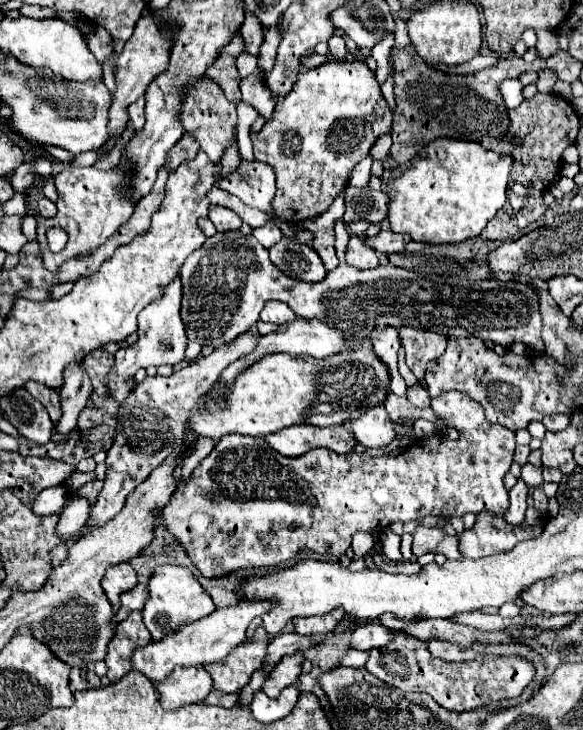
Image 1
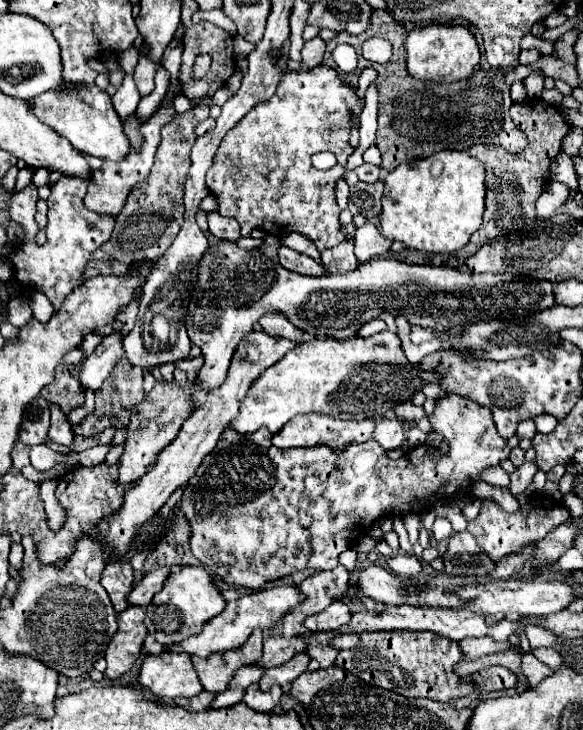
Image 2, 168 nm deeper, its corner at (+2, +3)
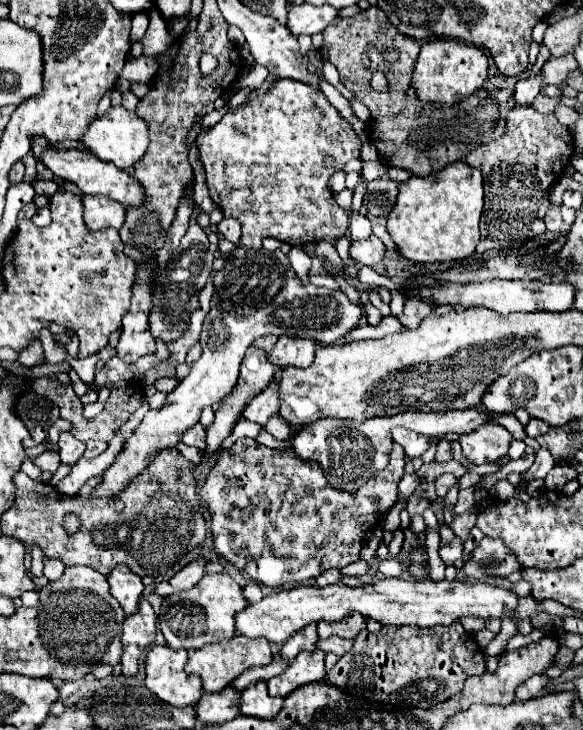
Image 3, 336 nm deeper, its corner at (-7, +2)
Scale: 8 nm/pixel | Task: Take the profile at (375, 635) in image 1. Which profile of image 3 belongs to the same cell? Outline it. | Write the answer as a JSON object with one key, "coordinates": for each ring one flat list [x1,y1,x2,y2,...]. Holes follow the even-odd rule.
{"coordinates":[[330,637,330,639,320,639,318,641,318,647,326,653,338,653,338,655,344,655,346,651,352,649,352,641,346,641,342,637]]}

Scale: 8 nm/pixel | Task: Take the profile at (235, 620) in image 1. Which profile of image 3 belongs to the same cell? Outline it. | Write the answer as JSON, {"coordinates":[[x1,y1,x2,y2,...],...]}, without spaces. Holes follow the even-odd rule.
{"coordinates":[[382,579,370,585,346,587,342,583,326,587,296,587,290,591,280,591,274,597,264,597,260,603,248,605,236,615,236,633,246,637,266,637,268,641,282,645,292,633,300,631,308,623,318,621,342,621,350,613,360,613,372,617,382,625,414,625,414,627,436,627,450,625,458,621,460,615,490,615,502,617,514,611,518,597,498,585,470,583,470,581,414,581,414,579]]}

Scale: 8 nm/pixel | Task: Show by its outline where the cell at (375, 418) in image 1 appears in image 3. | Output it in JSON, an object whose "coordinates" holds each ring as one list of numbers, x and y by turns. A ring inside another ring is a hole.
{"coordinates":[[396,427,396,429,392,429,392,439,394,439,394,443,400,443,404,447,404,451,410,459,414,459,414,457,420,457,430,447,432,437,408,431,404,427]]}

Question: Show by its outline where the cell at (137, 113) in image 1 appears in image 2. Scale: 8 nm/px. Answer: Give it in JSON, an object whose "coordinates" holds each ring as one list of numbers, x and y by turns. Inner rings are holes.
{"coordinates":[[125,74,123,84,117,88,115,96,113,96,113,106,115,106,117,114,121,116,121,120,131,116,135,112,135,108,138,107,139,100,141,100,141,94,137,92,135,84,131,84,129,80,131,80,131,76]]}

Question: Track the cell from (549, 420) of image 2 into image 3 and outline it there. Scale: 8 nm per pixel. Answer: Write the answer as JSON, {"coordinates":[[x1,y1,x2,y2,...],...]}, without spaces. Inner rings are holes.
{"coordinates":[[530,419,530,423,528,423,524,429,526,429,526,435,528,435,528,437,536,439,538,435,544,435,544,433,548,431,548,423,544,423,544,421,540,421,540,419]]}

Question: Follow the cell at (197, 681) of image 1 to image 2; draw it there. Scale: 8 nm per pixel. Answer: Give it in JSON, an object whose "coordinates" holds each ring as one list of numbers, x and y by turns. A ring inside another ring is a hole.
{"coordinates":[[183,652,147,656,141,664,139,684,147,686,161,700,173,700,179,696,191,698,203,690,199,676,191,664,191,656]]}

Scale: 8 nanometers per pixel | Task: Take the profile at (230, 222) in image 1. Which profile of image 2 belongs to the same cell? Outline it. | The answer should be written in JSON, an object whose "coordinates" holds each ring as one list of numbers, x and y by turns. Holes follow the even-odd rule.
{"coordinates":[[219,212,207,214,207,220,209,220,209,230,215,234,215,238,239,240,239,222,219,216]]}

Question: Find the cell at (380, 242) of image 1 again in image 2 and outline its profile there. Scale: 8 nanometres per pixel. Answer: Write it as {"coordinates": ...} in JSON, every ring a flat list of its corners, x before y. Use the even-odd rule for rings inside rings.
{"coordinates":[[371,222,357,228,357,232,355,232,355,256,359,262,367,262,369,258,375,258,375,256,389,252,391,244,393,242,383,238,379,228]]}

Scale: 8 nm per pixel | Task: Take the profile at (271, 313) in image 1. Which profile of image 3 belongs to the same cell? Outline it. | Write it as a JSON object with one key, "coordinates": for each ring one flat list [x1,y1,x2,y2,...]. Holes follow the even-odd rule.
{"coordinates":[[280,337,276,347,268,353,268,361,280,369,308,367,314,361,314,341,298,337]]}

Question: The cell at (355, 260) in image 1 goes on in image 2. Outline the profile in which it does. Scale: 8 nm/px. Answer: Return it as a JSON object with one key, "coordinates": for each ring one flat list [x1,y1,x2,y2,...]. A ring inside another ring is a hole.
{"coordinates":[[325,64,311,70,285,72,273,98,257,104,249,114,245,114,245,118,227,132,215,154,213,166,207,172,207,186,219,202,221,216,235,218,241,224,241,236,247,236,253,228,263,228,279,238,285,236,285,232,301,232,309,236,319,250,339,246,343,240,347,240,347,234,341,232,341,208,335,202,335,184,345,174,345,160,353,152,349,144,349,130,359,122,361,108,363,100,357,96,357,88,343,84,339,74],[321,150,335,154,335,168,317,170,311,166,311,156],[237,164,243,166,243,170,231,174,229,166]]}

